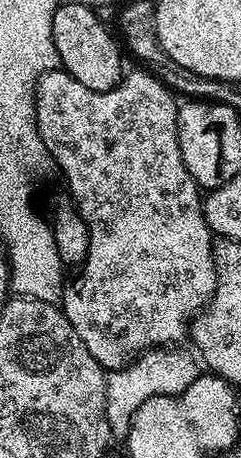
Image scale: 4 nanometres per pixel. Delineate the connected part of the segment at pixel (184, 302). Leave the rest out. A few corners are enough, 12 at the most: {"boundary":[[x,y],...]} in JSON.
{"boundary":[[36,81],[90,233],[64,316],[105,369],[185,342],[216,292],[178,99]]}

